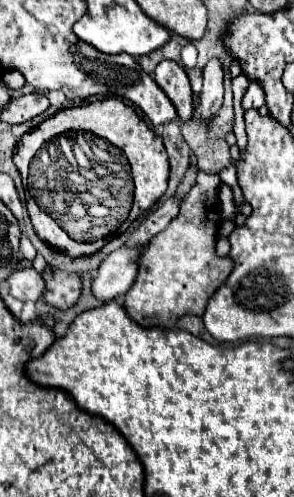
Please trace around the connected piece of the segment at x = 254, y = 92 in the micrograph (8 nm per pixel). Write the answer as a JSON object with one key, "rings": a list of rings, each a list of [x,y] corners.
{"rings":[[[256,80],[250,82],[248,92],[246,92],[242,104],[244,104],[246,110],[248,110],[250,106],[254,106],[254,108],[262,108],[262,106],[266,104],[266,94],[264,94],[264,88],[262,88],[260,82],[256,82]]]}

